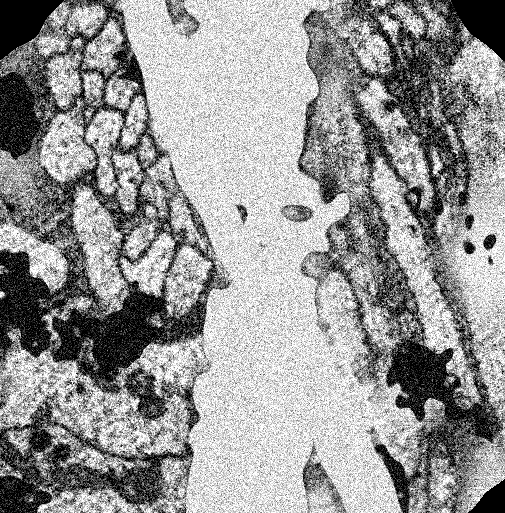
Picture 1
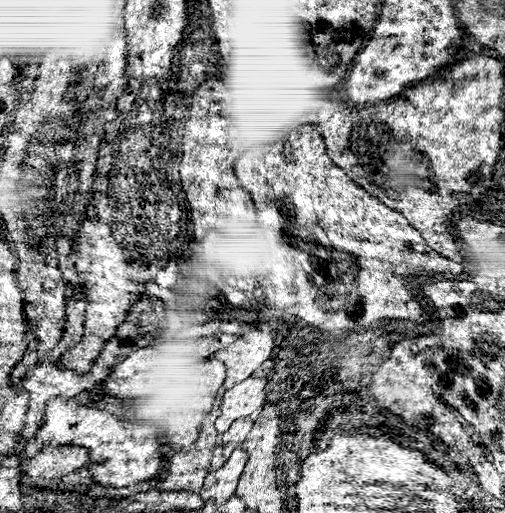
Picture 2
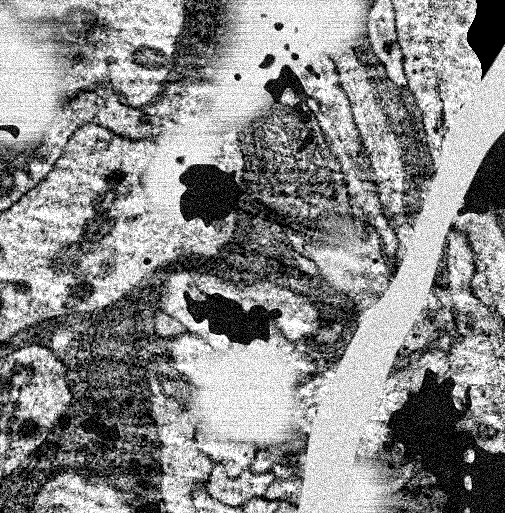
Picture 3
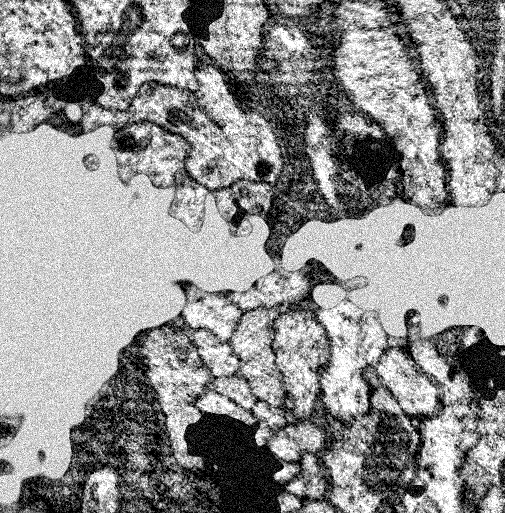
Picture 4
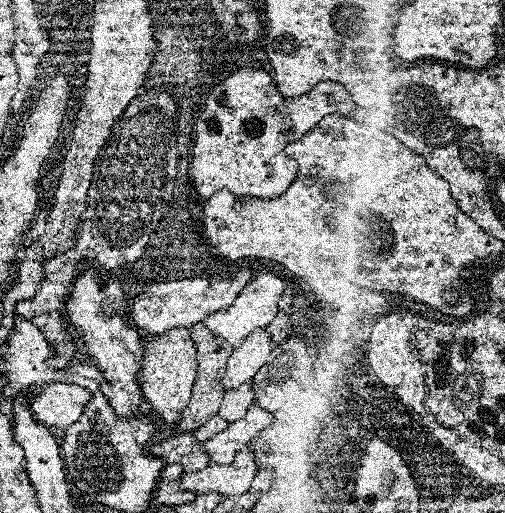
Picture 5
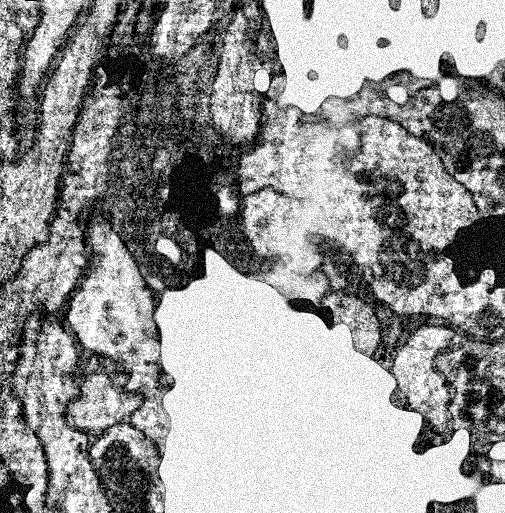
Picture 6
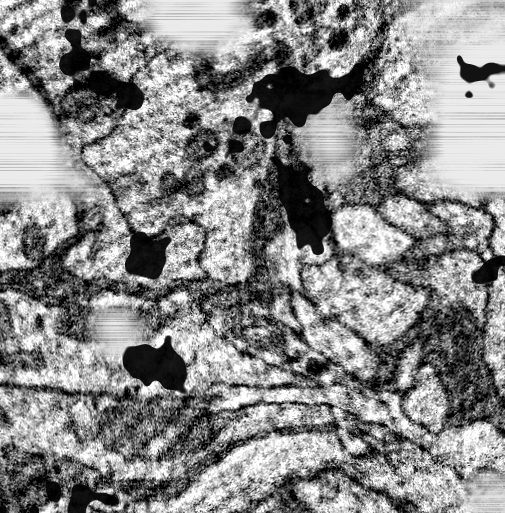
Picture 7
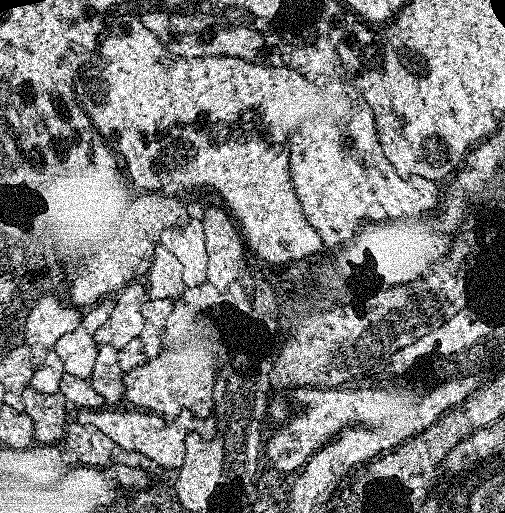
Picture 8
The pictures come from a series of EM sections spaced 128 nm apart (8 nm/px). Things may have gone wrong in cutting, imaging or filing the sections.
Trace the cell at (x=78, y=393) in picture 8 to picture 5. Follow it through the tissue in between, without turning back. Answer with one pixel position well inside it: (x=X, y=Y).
(x=168, y=494)

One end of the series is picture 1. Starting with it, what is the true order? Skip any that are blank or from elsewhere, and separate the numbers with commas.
1, 8, 6, 4, 5, 3, 2, 7

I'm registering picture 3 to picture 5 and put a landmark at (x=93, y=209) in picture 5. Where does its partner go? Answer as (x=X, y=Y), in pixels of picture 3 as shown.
(x=350, y=212)

